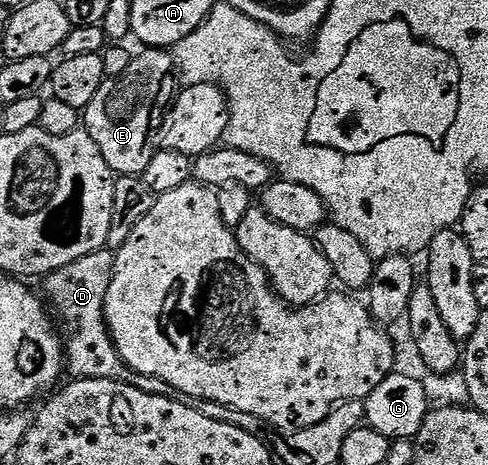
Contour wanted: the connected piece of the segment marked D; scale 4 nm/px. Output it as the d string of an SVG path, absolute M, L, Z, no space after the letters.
M106 249L94 251L61 269L51 272L42 280L47 290L46 302L50 310L57 316L61 328L61 338L65 344L65 371L71 379L116 379L125 385L133 385L141 389L141 393L153 393L153 397L169 397L169 401L177 401L181 405L189 405L197 409L197 413L211 418L213 421L225 421L237 429L245 429L245 433L262 436L265 424L249 413L235 411L232 407L217 405L217 401L189 397L173 385L161 381L152 375L137 373L125 365L125 361L117 353L115 342L107 328L105 317L105 297L109 293L109 281L113 281L115 268L115 252Z

